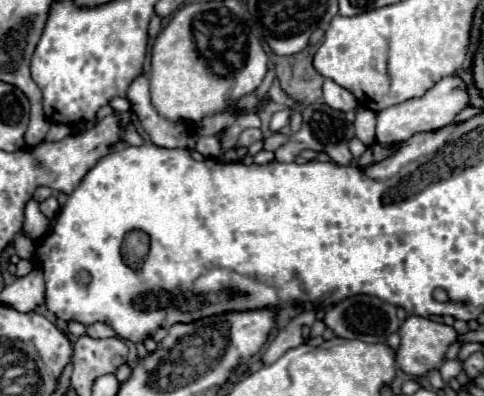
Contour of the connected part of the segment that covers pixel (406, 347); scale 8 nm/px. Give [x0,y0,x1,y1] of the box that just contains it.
[395,315,457,379]

